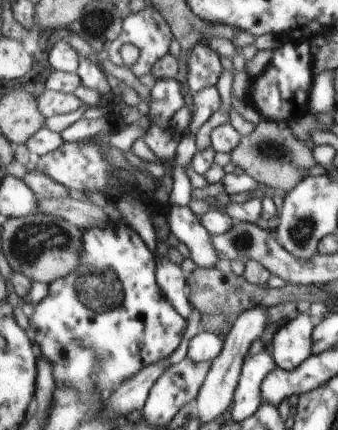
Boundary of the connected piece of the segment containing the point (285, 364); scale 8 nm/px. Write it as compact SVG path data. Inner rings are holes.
M303 313L278 327L269 345L278 367L293 371L311 355L312 329L309 315Z

